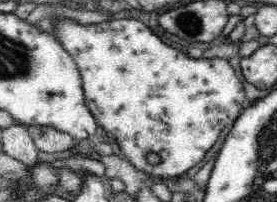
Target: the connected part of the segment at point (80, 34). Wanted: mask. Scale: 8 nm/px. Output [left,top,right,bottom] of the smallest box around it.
[55,18,245,177]

